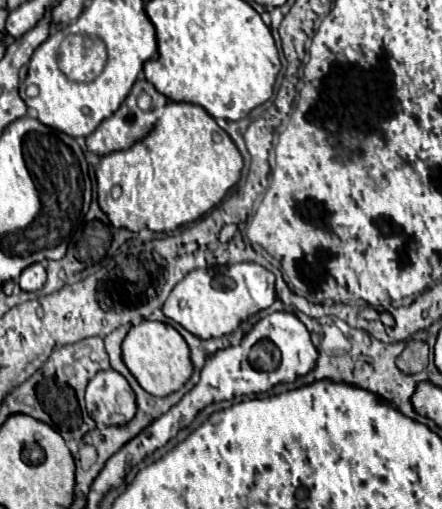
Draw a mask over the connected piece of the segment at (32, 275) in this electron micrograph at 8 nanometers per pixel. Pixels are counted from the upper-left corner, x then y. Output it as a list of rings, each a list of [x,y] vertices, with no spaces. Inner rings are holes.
[[[34,263],[28,269],[24,269],[20,279],[18,279],[18,283],[20,283],[20,287],[24,291],[40,291],[44,287],[44,283],[46,283],[46,269],[44,269],[44,265]]]

